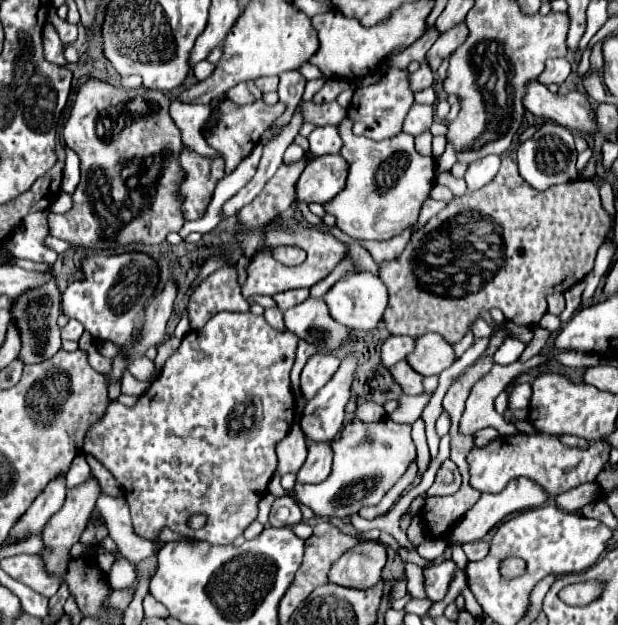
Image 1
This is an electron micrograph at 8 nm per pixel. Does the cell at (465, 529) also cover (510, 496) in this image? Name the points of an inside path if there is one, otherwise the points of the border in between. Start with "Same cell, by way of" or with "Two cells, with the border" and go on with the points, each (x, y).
Same cell, by way of (486, 505)

